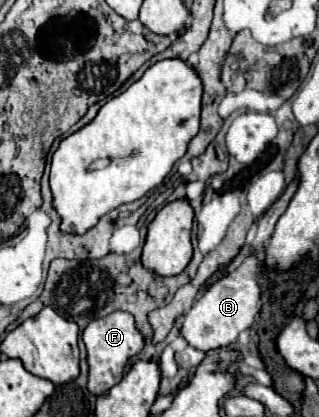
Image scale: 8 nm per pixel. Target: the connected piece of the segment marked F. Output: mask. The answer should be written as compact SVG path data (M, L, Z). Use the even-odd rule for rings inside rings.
M115 311L103 319L91 321L83 331L83 341L87 347L87 365L89 365L87 389L95 397L107 395L109 389L123 379L127 361L139 355L141 349L145 347L145 337L139 331L139 327L135 325L133 315L127 311Z

